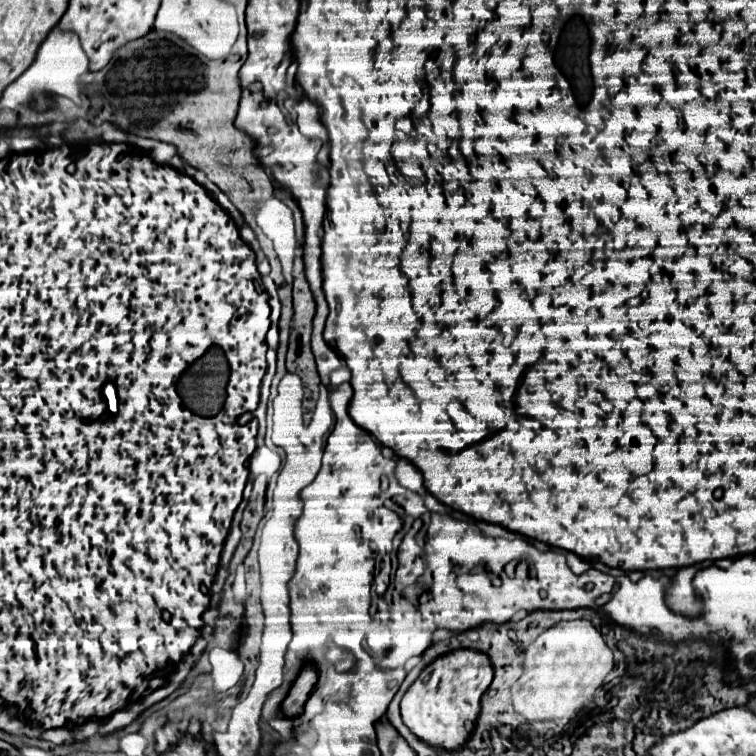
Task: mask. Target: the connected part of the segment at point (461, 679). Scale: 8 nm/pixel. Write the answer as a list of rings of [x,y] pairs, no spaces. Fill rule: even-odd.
[[[458,648],[442,654],[422,670],[418,680],[404,694],[400,704],[402,718],[406,726],[430,746],[456,750],[474,730],[480,712],[480,696],[490,686],[490,682],[492,662],[484,652]]]

